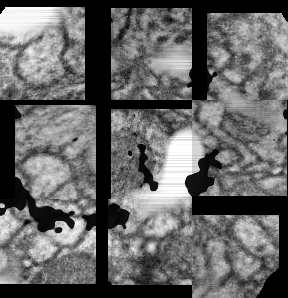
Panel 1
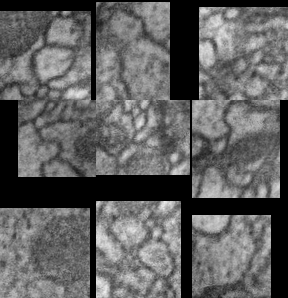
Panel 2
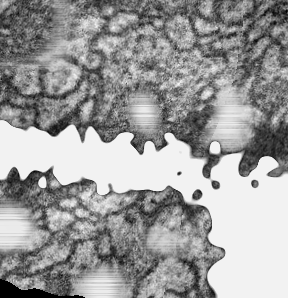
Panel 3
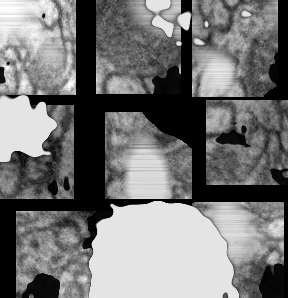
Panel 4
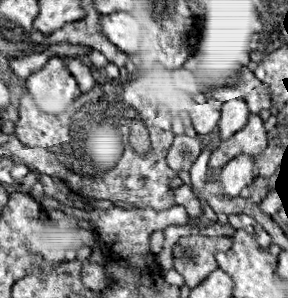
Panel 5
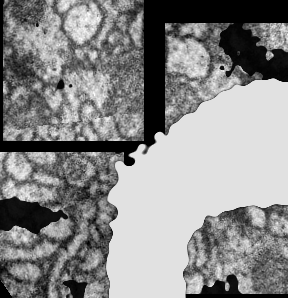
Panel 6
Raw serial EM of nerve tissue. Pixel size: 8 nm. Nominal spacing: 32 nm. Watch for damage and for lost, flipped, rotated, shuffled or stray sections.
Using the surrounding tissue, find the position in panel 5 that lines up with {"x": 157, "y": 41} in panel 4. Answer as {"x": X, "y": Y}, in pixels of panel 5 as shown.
{"x": 116, "y": 113}

